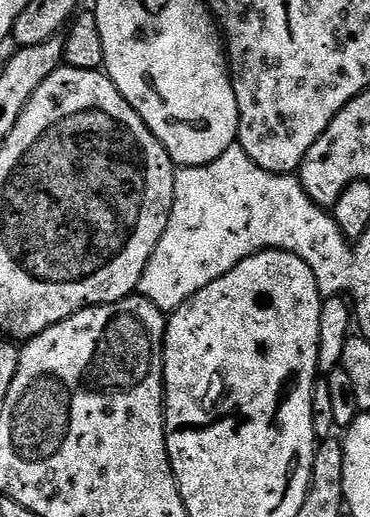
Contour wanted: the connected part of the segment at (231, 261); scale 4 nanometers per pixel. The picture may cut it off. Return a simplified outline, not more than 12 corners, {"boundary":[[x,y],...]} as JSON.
{"boundary":[[242,146],[175,173],[137,293],[179,310],[262,250],[338,238]]}

